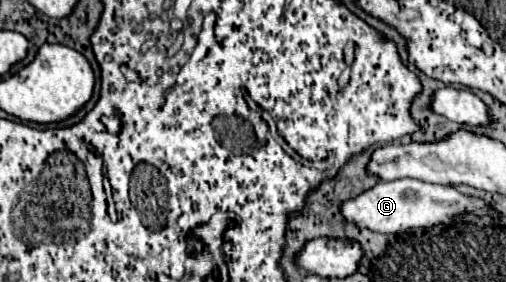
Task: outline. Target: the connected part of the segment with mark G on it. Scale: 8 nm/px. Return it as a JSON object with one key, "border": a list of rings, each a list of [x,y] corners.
{"border":[[[402,178],[392,182],[378,182],[374,188],[364,190],[362,194],[344,200],[340,204],[340,214],[346,222],[356,224],[358,228],[368,228],[372,232],[406,232],[410,228],[428,228],[436,224],[448,224],[456,214],[464,212],[476,212],[476,214],[488,214],[490,208],[480,198],[468,198],[462,196],[454,186],[442,186],[442,184],[428,184],[422,180]]]}

